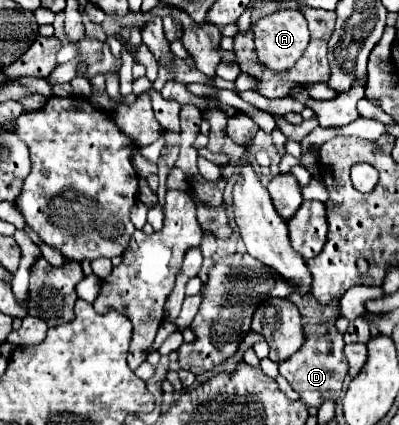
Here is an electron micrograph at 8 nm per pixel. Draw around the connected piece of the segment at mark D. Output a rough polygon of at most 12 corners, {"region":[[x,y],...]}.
{"region":[[335,322],[305,324],[279,374],[307,406],[337,400],[347,360]]}

